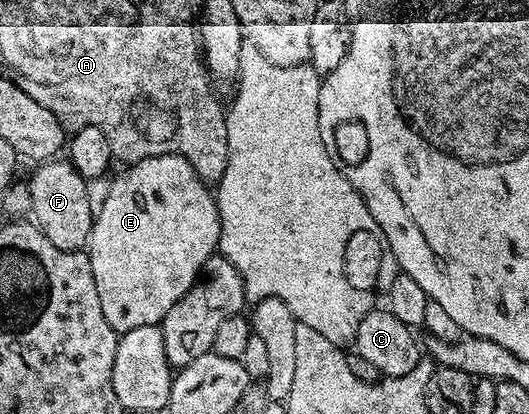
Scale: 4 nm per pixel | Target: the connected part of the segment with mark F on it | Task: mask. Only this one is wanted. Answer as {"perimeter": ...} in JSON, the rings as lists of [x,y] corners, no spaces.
{"perimeter":[[[54,157],[42,162],[38,167],[41,168],[27,179],[32,218],[43,233],[43,237],[47,237],[47,241],[52,241],[58,249],[82,250],[88,244],[95,218],[95,212],[87,201],[86,179],[65,157]]]}

